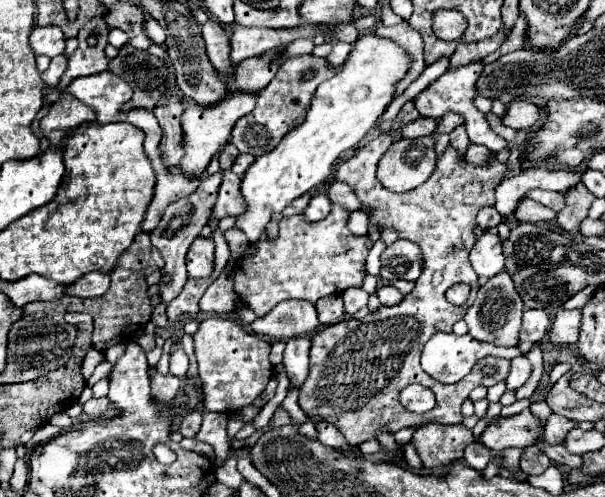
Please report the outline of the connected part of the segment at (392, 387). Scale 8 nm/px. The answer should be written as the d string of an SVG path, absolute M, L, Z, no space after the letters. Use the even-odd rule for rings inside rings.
M379 134L375 140L357 150L349 160L345 160L335 178L347 182L355 188L363 206L373 206L371 224L383 228L393 226L401 238L417 242L423 250L423 272L411 294L395 306L381 306L375 312L369 312L363 320L347 318L333 326L323 328L311 338L311 366L309 378L299 390L299 406L311 420L325 420L337 426L337 430L347 436L351 446L359 446L365 440L375 438L375 432L381 426L389 426L391 432L397 432L405 426L415 426L421 422L437 424L461 424L461 404L469 398L471 390L477 386L495 386L505 380L511 368L509 360L503 358L485 358L485 364L497 366L495 376L481 374L481 362L477 362L463 380L457 384L441 384L423 372L419 364L421 350L425 342L439 330L453 330L453 324L461 320L467 308L475 302L479 284L477 274L469 264L469 250L477 242L477 212L483 206L495 206L495 188L505 178L509 170L506 163L500 163L491 153L489 164L473 166L461 162L457 152L449 146L445 154L437 160L437 166L429 180L405 194L389 192L381 186L375 176L375 160L388 150L393 143L389 134ZM465 282L471 286L469 300L463 306L449 304L445 292L457 284ZM409 384L423 384L431 388L437 396L433 410L425 414L413 414L399 402L399 392Z

